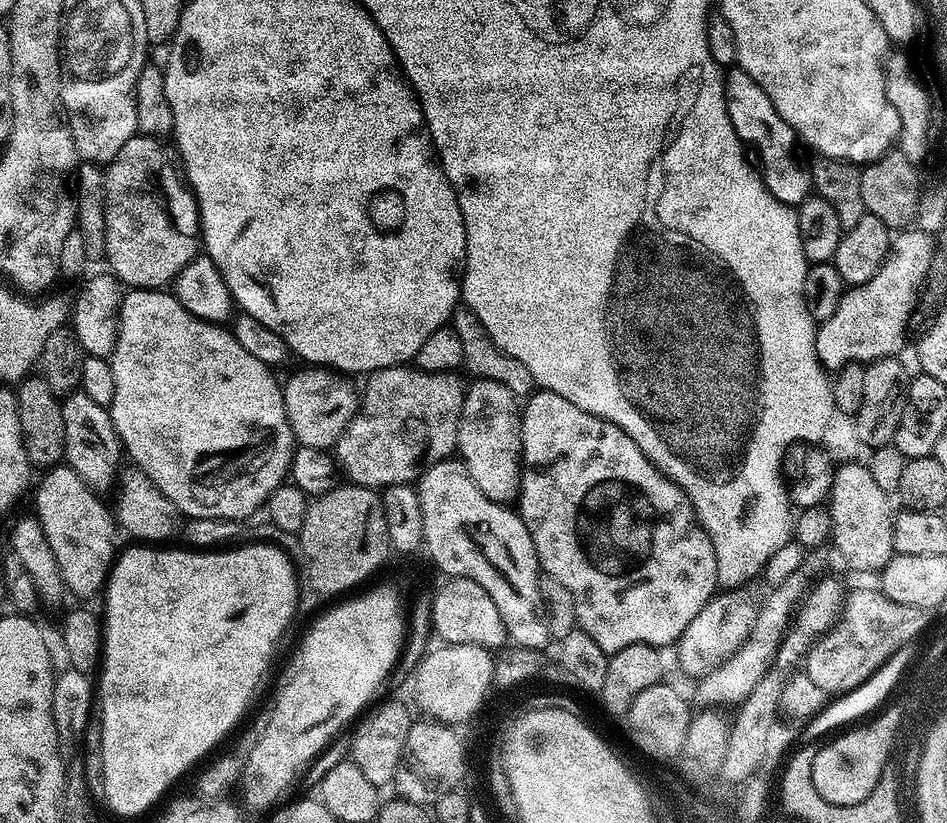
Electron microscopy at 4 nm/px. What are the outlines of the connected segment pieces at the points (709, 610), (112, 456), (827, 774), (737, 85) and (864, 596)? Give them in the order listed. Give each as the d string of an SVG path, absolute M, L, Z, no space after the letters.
M724 590L712 597L711 602L702 606L698 614L680 636L675 645L676 660L688 676L703 678L735 655L736 651L747 643L756 625L757 605L751 604L738 590Z
M79 390L67 393L63 397L60 409L62 410L62 426L64 427L64 460L67 467L73 468L97 493L104 494L108 487L108 491L113 487L118 476L116 463L119 462L120 456L122 460L122 445L112 425L111 411L98 406L98 402L86 398L86 394Z
M873 717L870 724L862 728L849 727L841 731L837 740L832 740L828 745L820 746L817 750L817 757L813 764L814 790L818 792L830 804L838 806L850 806L860 803L878 782L882 774L883 764L886 762L892 751L888 749L887 735L889 733L887 719Z
M739 66L733 67L727 73L724 97L732 128L740 135L745 145L752 147L753 144L760 151L761 161L759 160L758 168L770 194L774 194L778 202L799 206L802 201L808 199L813 186L809 169L805 165L803 168L796 157L796 131L782 118L782 114L778 114L778 110L774 110L774 102L766 98L766 90L762 90L762 86L758 86L758 82L754 82L754 78L750 78L750 74L746 74Z
M872 588L849 591L838 619L806 654L808 677L829 697L840 697L866 682L883 664L893 659L891 656L895 652L902 651L928 628L929 609L890 602L883 592Z

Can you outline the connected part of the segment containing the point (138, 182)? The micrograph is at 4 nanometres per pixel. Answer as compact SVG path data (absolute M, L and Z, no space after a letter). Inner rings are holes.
M137 134L118 150L118 154L109 160L102 172L104 181L104 217L106 218L106 264L109 264L111 275L121 285L133 288L154 288L164 290L175 281L176 275L198 255L198 244L193 238L180 234L174 222L168 216L163 199L148 187L155 185L160 168L166 163L164 148L157 137L152 134Z

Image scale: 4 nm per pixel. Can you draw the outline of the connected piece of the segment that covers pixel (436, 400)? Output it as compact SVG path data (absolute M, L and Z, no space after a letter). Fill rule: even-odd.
M395 364L392 368L380 368L377 372L370 372L367 373L366 379L368 380L364 384L364 392L362 388L362 395L359 397L358 400L358 407L356 412L352 415L352 420L348 423L346 426L346 430L339 436L339 438L336 440L336 443L334 445L334 460L335 463L338 465L339 471L342 473L342 471L345 472L346 475L349 476L351 483L353 485L359 486L361 488L371 488L373 490L383 490L385 488L389 488L392 484L412 484L413 481L417 479L421 475L422 469L430 464L437 464L439 460L447 460L449 457L453 455L457 451L456 446L456 439L458 438L458 422L460 421L460 411L462 410L462 402L464 401L464 390L465 385L463 383L460 384L459 375L450 373L450 372L423 372L420 368L415 366L405 366L402 364Z

